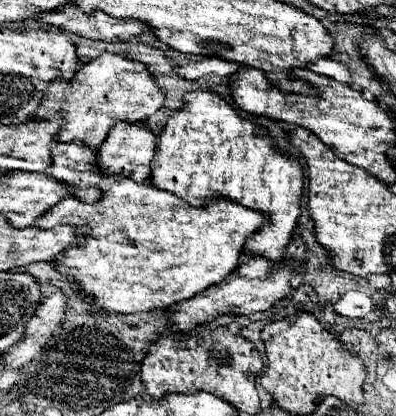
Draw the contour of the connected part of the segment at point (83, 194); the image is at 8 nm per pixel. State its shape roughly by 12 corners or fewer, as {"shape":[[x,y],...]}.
{"shape":[[78,189],[71,193],[73,197],[86,203],[97,202],[101,191],[93,189]]}

